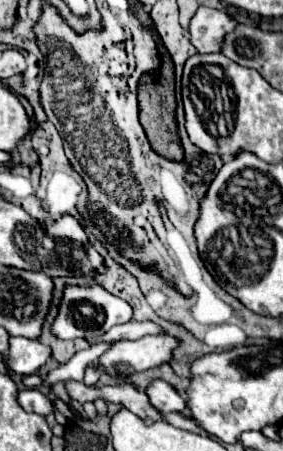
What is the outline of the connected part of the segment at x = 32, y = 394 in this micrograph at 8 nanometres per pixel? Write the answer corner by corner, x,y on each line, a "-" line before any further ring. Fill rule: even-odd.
37,388
33,390
21,390
17,394
17,402
21,404
21,408
25,412
35,412
35,414
41,414
41,416
47,416
53,412
53,406
51,406
51,400
41,394

